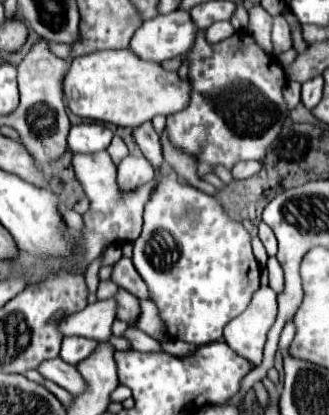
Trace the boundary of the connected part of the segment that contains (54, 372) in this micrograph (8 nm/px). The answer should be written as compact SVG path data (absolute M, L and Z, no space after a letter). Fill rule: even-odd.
M61 358L47 360L37 370L45 378L49 378L51 382L59 384L61 388L65 388L71 396L79 396L79 394L83 394L83 390L87 390L87 384L83 382L83 376L79 374L79 370L75 366L63 362Z

